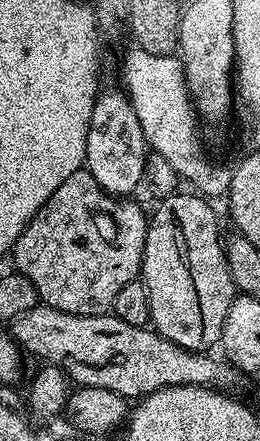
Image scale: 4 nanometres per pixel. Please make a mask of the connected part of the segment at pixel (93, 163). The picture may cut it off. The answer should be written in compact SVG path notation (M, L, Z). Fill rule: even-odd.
M122 90L99 91L88 126L85 171L90 172L92 178L96 178L98 185L110 196L126 198L134 194L130 192L136 191L142 184L147 155L144 130L140 126L140 118L136 118L136 110L129 95Z

